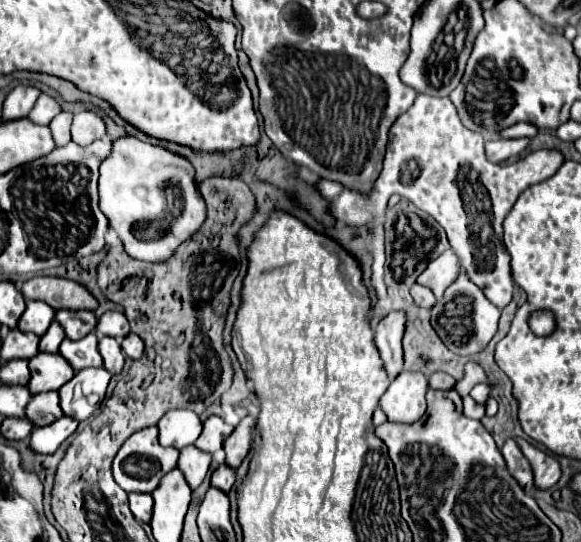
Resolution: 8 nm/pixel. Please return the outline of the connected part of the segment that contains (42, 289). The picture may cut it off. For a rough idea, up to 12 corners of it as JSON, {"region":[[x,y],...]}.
{"region":[[36,276],[22,284],[26,302],[54,310],[96,310],[78,282]]}

